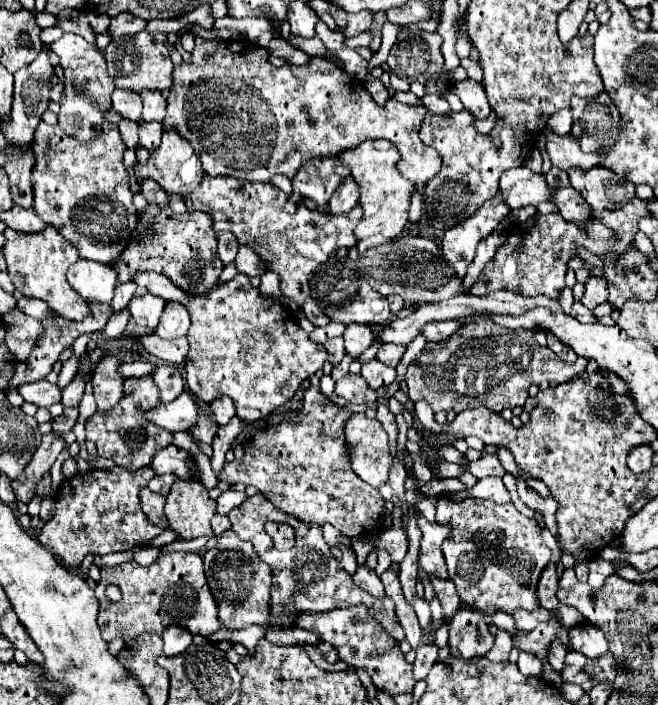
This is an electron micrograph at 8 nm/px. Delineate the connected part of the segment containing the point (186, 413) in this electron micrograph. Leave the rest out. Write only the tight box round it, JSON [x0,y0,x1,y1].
[144,390,198,432]

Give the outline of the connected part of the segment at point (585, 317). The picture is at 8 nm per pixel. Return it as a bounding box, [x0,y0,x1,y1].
[570,302,596,322]

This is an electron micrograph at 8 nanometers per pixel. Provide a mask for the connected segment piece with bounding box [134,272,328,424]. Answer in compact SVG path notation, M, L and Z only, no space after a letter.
M140 272L134 276L134 282L138 286L144 286L148 292L154 296L164 298L166 302L180 302L188 308L190 312L190 328L188 328L188 342L190 342L190 352L184 362L186 370L186 384L190 392L210 404L214 398L228 396L234 400L236 414L246 420L246 424L264 420L270 412L274 412L278 406L288 402L300 384L308 380L312 374L322 370L322 364L326 362L326 350L320 344L314 344L308 340L308 334L298 326L296 318L292 312L288 312L278 300L264 298L258 294L258 290L250 284L250 278L246 274L236 274L230 282L224 282L216 286L208 296L190 296L184 294L178 286L172 286L168 278L156 272Z

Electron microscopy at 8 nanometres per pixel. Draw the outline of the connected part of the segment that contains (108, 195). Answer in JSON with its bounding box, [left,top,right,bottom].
[32,124,136,264]

